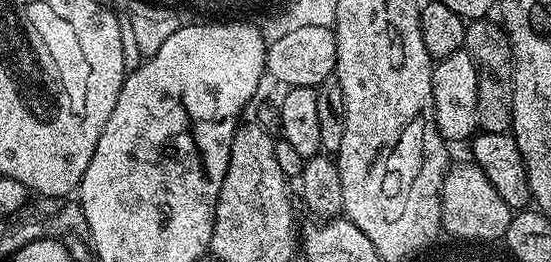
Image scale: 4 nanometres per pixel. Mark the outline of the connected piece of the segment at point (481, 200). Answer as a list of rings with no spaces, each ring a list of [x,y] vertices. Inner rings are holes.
[[[473,163],[467,165],[451,164],[446,170],[446,176],[442,178],[442,228],[448,234],[459,237],[462,241],[494,241],[505,238],[508,231],[508,223],[512,216],[512,210],[504,199],[500,199],[500,194],[496,192],[496,187],[488,183],[484,171]]]

